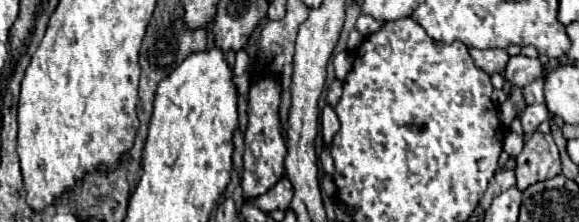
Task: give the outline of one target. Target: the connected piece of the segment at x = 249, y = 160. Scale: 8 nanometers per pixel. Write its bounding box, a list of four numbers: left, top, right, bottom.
[242,79,286,201]

